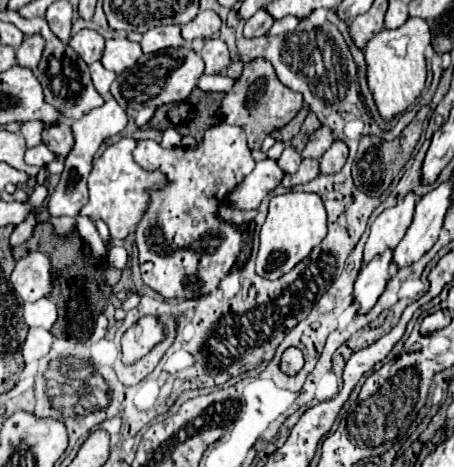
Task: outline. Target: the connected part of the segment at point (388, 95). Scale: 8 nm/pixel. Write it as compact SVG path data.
M408 18L396 30L382 30L372 36L364 48L366 58L366 82L368 90L374 96L374 104L384 120L408 110L410 104L422 94L426 86L426 56L424 50L432 40L428 22L422 18Z

